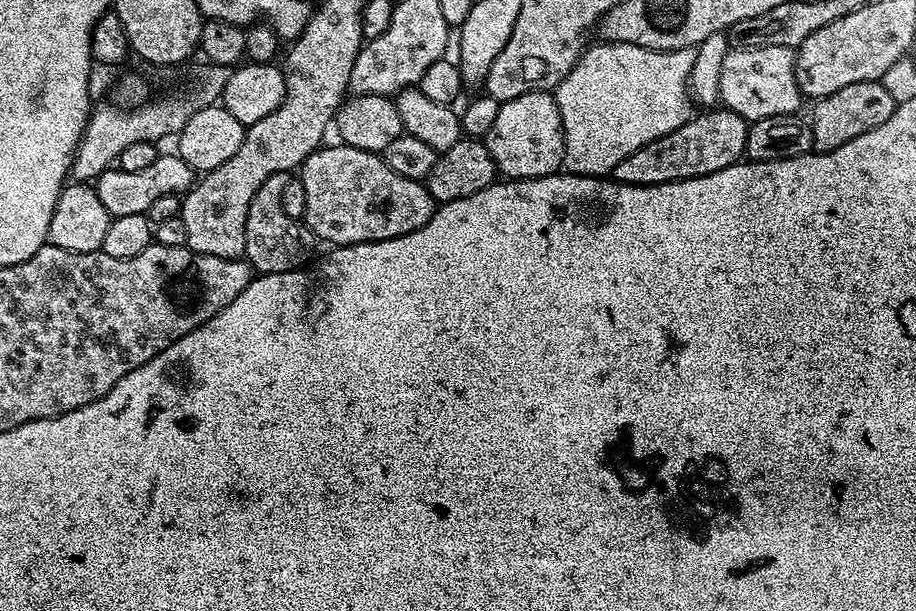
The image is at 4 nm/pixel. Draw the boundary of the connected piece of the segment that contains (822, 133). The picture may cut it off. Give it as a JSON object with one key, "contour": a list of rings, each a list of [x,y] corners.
{"contour":[[[878,80],[870,82],[853,82],[851,86],[845,86],[835,94],[822,97],[811,105],[812,116],[812,146],[815,151],[829,152],[838,150],[838,146],[846,146],[858,134],[866,134],[874,130],[874,126],[882,126],[890,114],[894,114],[897,102],[890,98],[890,93],[886,91],[886,86]]]}

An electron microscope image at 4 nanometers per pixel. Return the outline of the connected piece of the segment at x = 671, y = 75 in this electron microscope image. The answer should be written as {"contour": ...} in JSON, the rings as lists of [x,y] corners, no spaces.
{"contour":[[[600,42],[593,43],[585,48],[584,53],[580,56],[580,60],[574,66],[574,70],[570,70],[570,74],[566,74],[566,78],[562,78],[562,82],[554,90],[554,95],[558,102],[558,110],[562,114],[562,126],[564,127],[563,167],[573,176],[607,177],[612,169],[618,166],[618,162],[622,162],[622,158],[630,158],[630,154],[634,154],[634,150],[642,150],[642,146],[646,146],[646,142],[654,142],[658,138],[670,134],[670,130],[678,130],[678,126],[685,124],[694,112],[688,94],[688,79],[690,78],[690,72],[694,70],[695,53],[695,48],[655,52],[633,44],[603,44]]]}

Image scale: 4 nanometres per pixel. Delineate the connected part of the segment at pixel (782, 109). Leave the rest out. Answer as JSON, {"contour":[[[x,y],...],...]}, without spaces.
{"contour":[[[786,46],[732,48],[722,62],[719,103],[749,122],[775,116],[790,116],[801,111],[802,97],[796,81],[796,54]]]}

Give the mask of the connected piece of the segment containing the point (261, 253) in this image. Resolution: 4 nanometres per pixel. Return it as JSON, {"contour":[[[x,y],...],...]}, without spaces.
{"contour":[[[287,172],[270,174],[270,178],[262,182],[258,194],[254,194],[254,202],[250,202],[250,214],[246,214],[246,246],[243,259],[260,274],[295,272],[303,269],[313,259],[312,232],[306,226],[298,226],[297,221],[292,220],[286,210],[282,210],[282,193],[289,179]]]}

